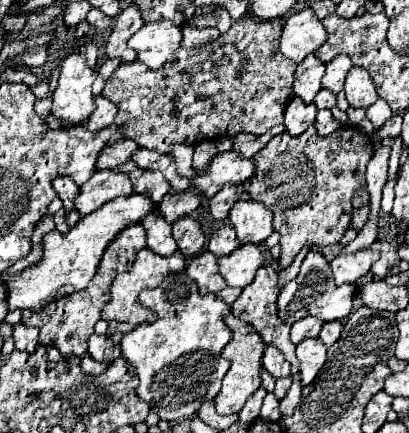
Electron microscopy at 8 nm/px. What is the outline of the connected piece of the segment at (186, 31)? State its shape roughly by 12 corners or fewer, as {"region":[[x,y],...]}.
{"region":[[183,26],[183,48],[213,42],[217,28]]}

